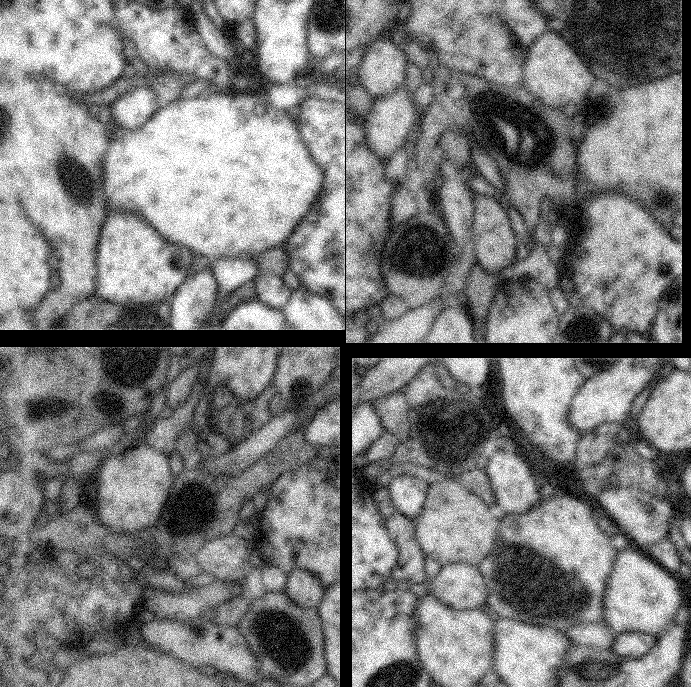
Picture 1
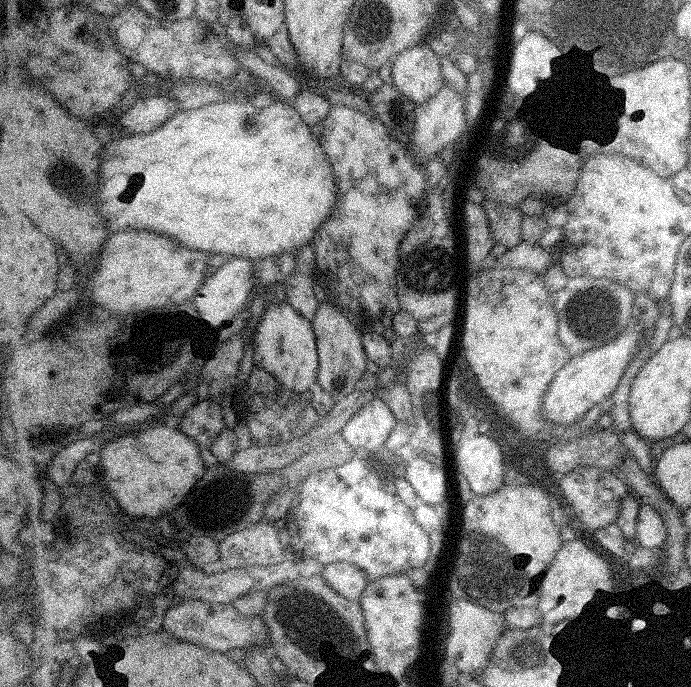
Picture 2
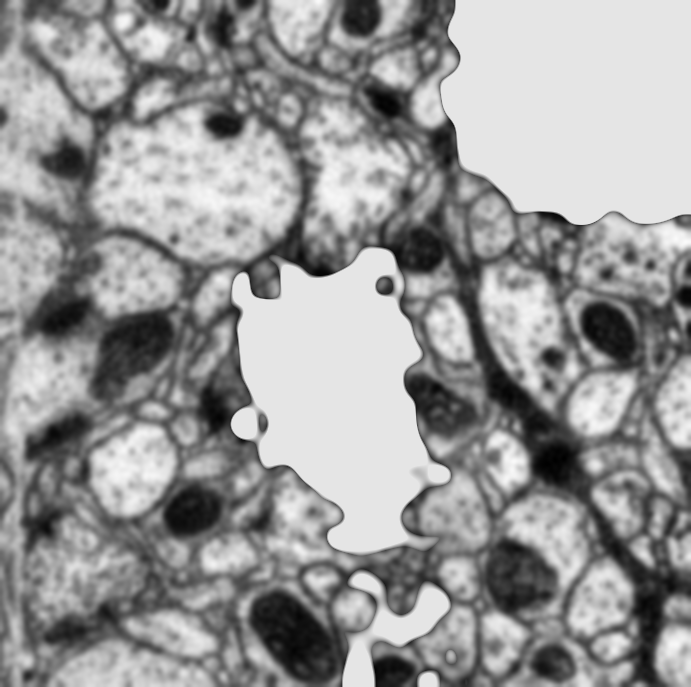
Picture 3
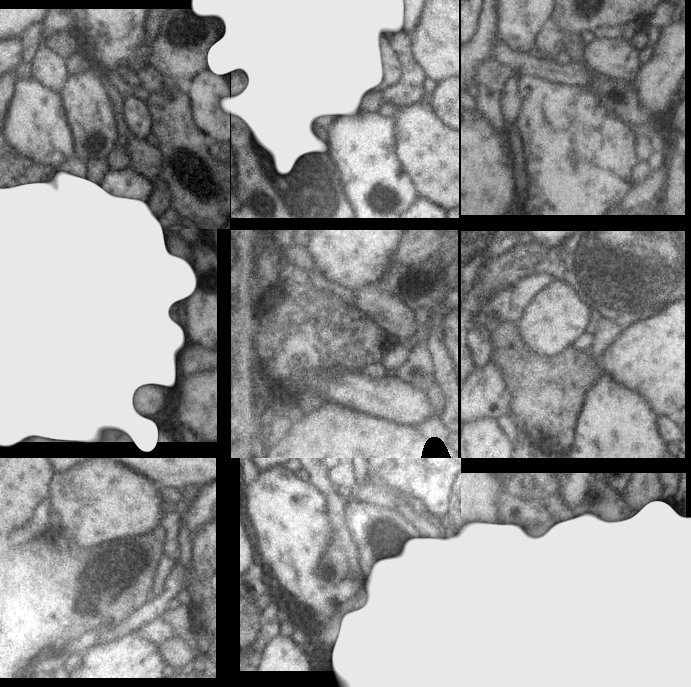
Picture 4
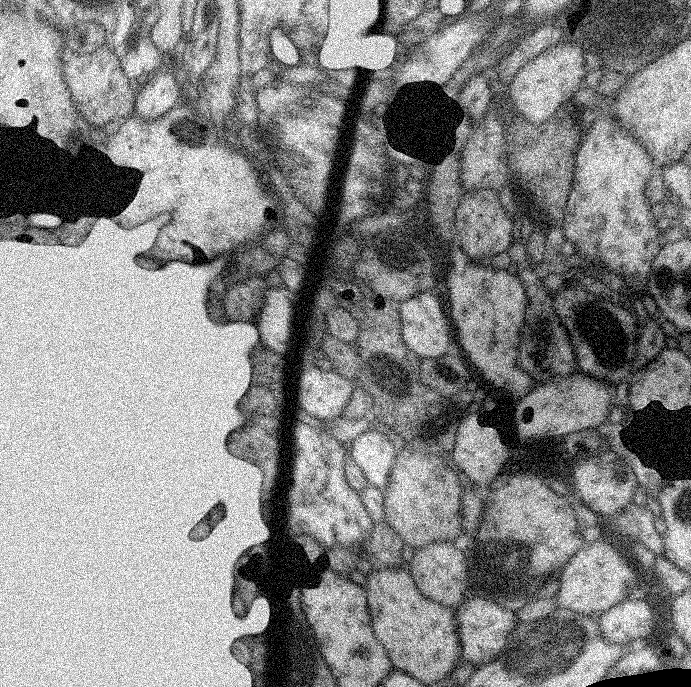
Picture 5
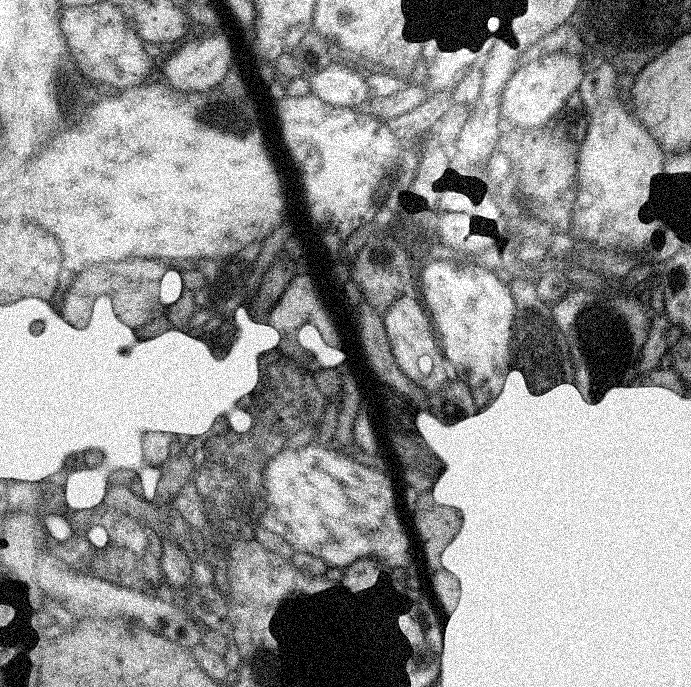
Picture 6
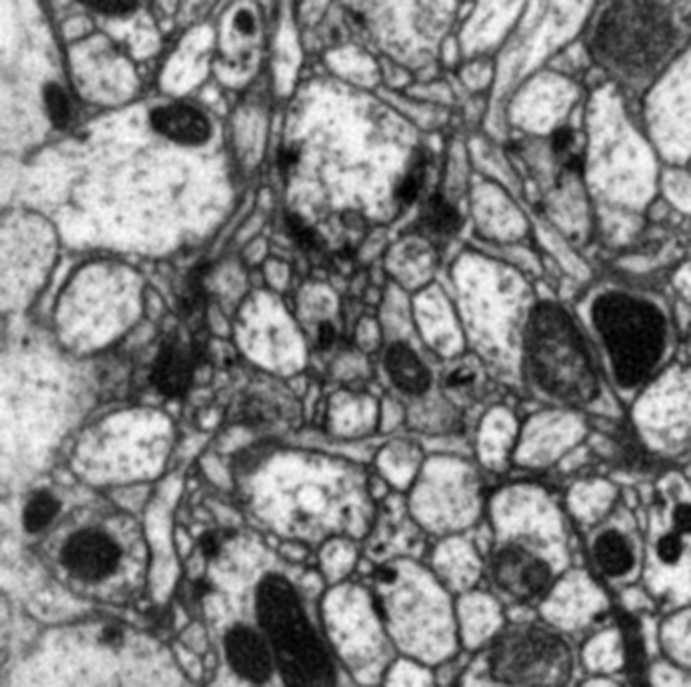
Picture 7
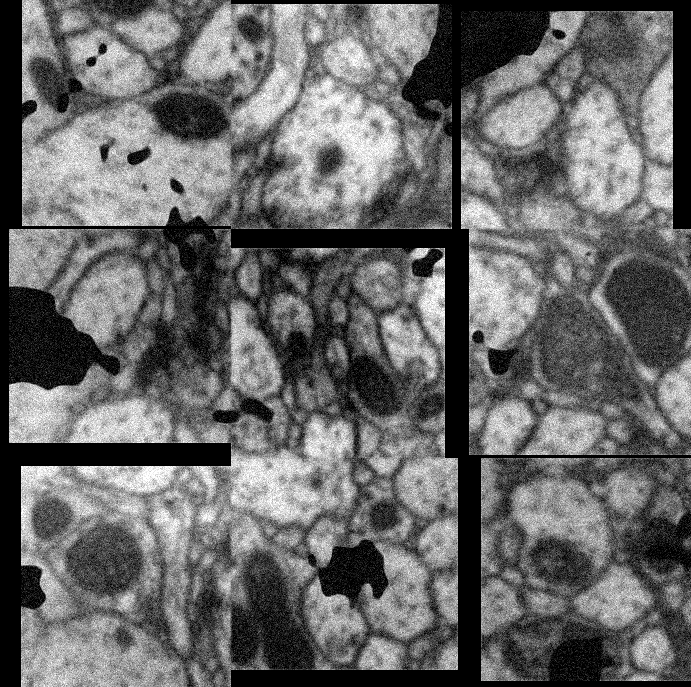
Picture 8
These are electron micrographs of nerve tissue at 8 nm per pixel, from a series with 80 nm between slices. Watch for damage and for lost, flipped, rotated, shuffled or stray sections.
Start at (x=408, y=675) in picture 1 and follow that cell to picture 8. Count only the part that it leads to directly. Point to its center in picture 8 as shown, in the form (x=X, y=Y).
(x=330, y=609)

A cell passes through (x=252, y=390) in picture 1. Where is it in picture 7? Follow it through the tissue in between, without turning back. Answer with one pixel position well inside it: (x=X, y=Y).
(x=265, y=330)

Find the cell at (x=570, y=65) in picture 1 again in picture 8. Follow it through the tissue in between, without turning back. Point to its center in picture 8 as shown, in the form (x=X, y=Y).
(x=523, y=119)

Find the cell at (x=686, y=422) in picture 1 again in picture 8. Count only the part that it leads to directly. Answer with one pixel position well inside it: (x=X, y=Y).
(x=690, y=397)

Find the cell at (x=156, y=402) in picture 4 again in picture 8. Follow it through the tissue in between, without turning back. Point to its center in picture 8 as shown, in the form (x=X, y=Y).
(x=655, y=650)

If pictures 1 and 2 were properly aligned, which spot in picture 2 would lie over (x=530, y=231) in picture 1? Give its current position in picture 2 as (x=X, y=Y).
(x=511, y=223)

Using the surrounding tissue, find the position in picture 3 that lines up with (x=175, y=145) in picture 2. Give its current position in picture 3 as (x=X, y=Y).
(x=165, y=146)

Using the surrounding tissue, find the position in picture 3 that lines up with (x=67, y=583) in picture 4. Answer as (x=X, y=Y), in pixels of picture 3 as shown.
(x=81, y=364)

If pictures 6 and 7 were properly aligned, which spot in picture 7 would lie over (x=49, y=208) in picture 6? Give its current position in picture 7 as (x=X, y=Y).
(x=49, y=204)

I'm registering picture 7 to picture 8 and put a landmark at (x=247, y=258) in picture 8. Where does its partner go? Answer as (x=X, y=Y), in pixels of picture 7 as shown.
(x=272, y=246)

